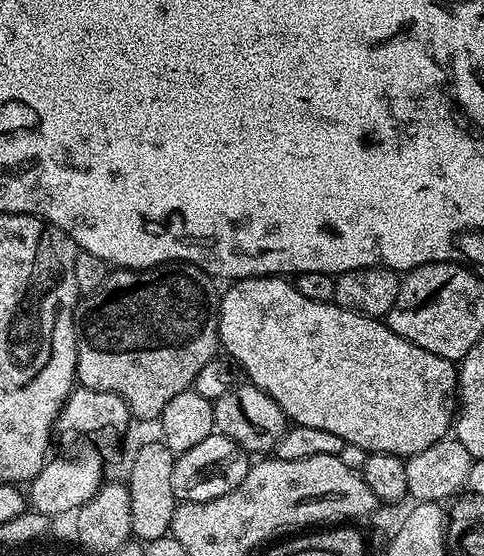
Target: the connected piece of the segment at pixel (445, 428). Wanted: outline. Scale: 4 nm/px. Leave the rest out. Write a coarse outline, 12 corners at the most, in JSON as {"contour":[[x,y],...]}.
{"contour":[[282,276],[218,343],[287,421],[367,454],[447,439],[455,361]]}

